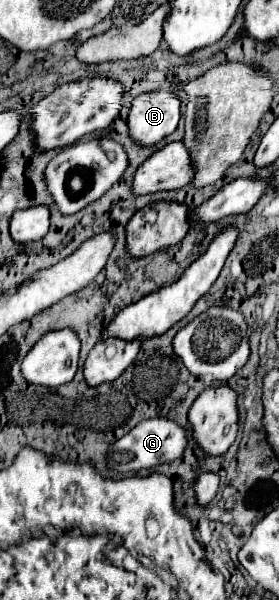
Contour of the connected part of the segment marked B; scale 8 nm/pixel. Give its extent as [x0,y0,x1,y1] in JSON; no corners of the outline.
[128,92,180,146]

